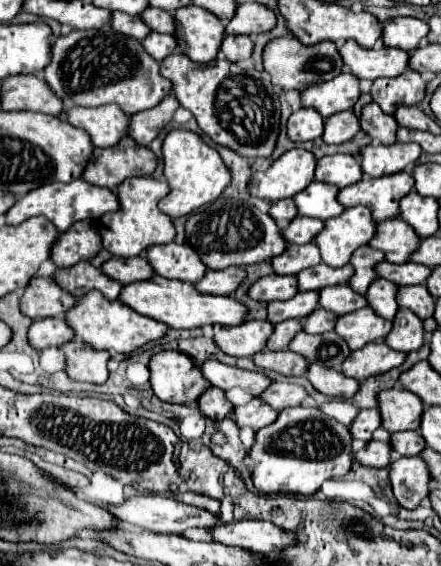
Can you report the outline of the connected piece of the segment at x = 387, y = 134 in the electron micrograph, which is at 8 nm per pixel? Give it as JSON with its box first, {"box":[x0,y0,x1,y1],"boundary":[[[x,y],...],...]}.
{"box":[361,102,397,144],"boundary":[[[375,102],[367,104],[361,114],[361,128],[371,136],[375,144],[395,144],[397,134],[397,120],[385,114]]]}

